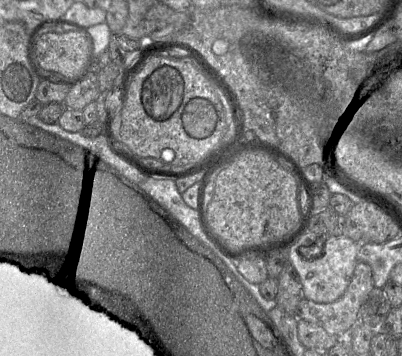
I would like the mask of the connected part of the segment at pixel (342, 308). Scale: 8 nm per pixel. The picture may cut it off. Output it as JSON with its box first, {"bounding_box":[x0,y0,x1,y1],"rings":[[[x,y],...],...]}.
{"bounding_box":[296,261,374,338],"rings":[[[358,261],[345,294],[331,303],[317,303],[303,298],[296,316],[322,327],[329,334],[346,338],[359,321],[359,309],[374,288],[372,269]]]}

